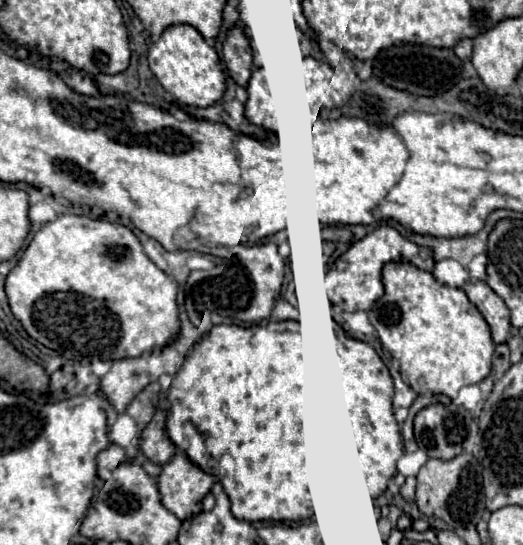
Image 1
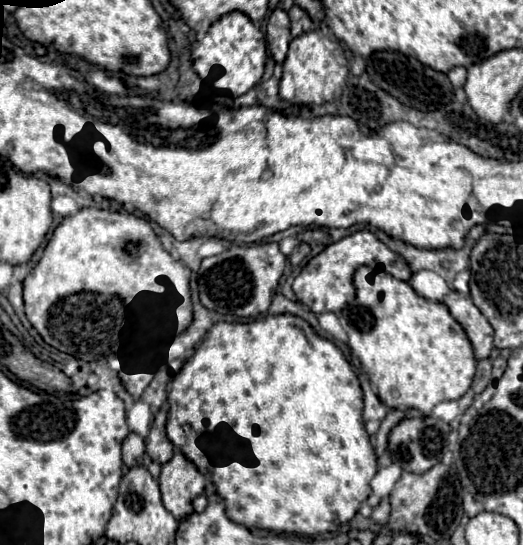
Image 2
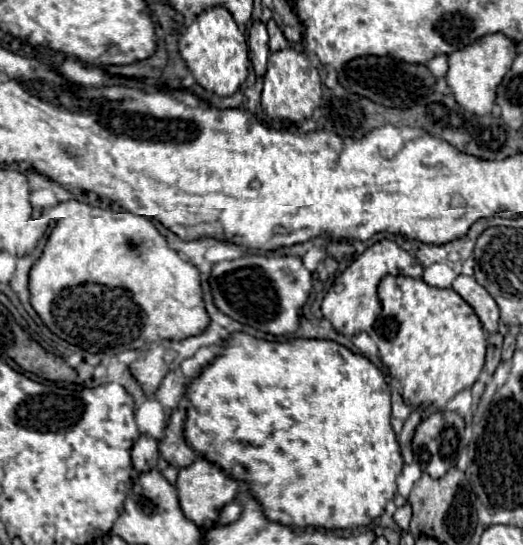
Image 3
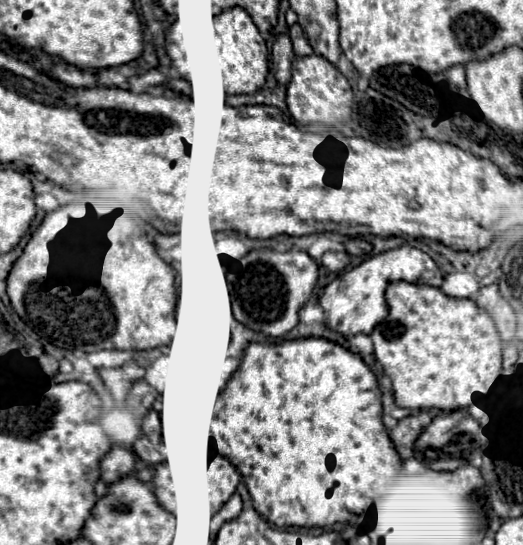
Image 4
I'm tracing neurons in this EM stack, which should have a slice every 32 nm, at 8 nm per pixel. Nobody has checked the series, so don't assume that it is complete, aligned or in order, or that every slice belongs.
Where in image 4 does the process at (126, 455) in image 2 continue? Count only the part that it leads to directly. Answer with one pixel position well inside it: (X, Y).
(117, 466)

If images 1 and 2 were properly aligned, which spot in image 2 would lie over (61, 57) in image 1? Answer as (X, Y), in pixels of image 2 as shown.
(81, 54)

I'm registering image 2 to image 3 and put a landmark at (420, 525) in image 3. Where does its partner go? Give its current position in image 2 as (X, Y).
(401, 522)

